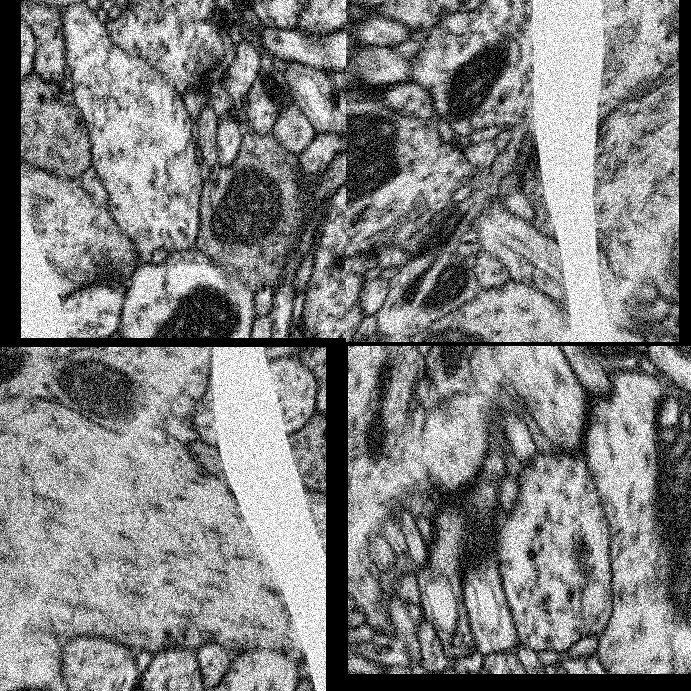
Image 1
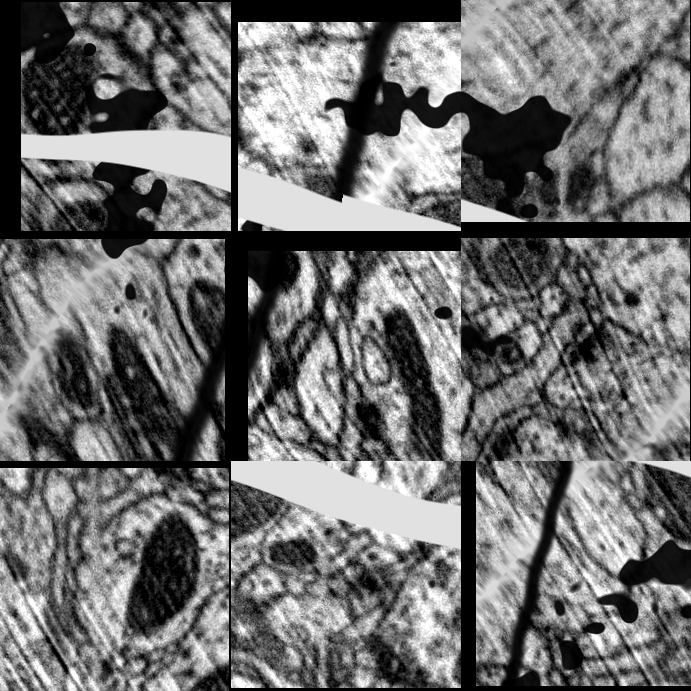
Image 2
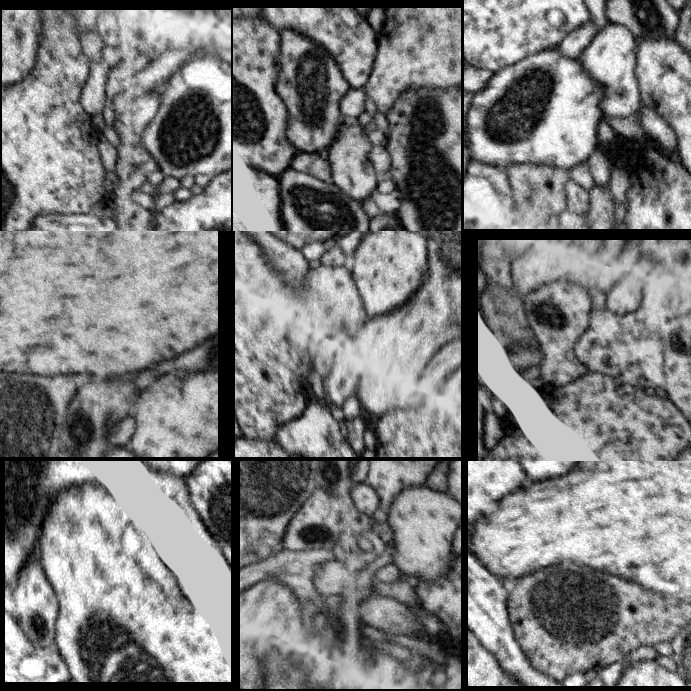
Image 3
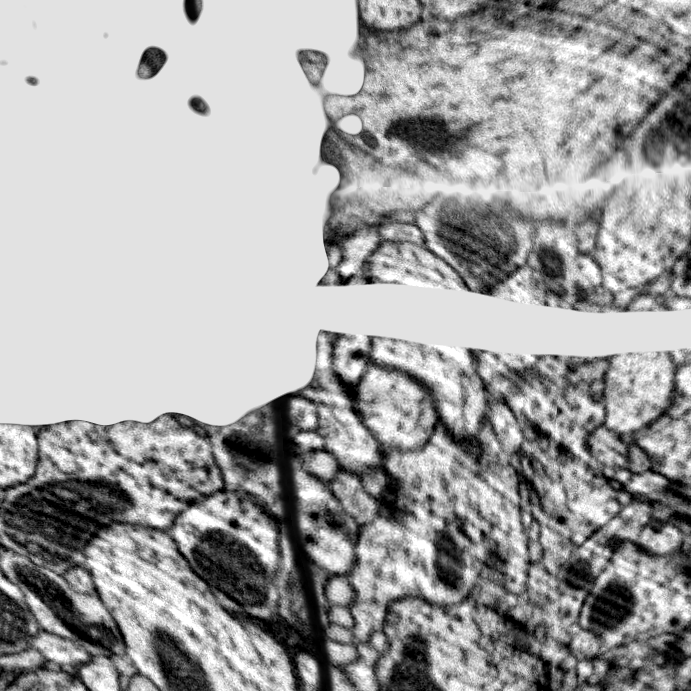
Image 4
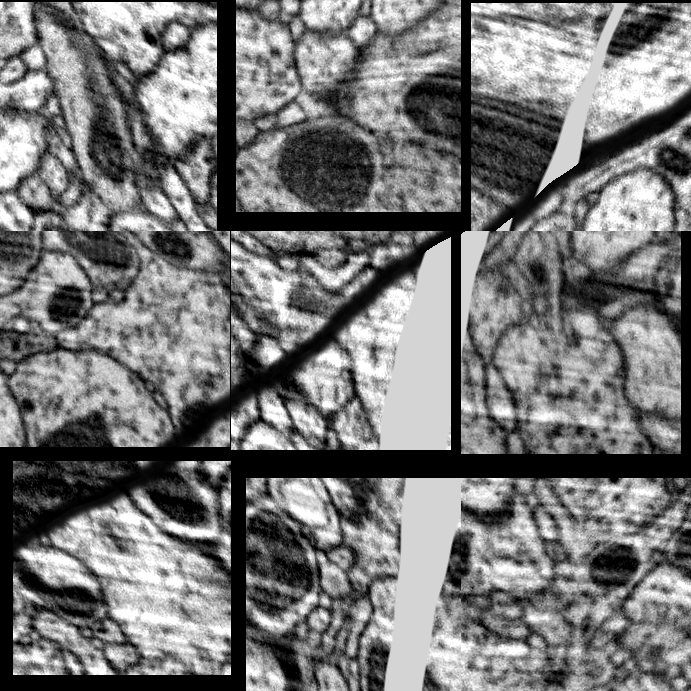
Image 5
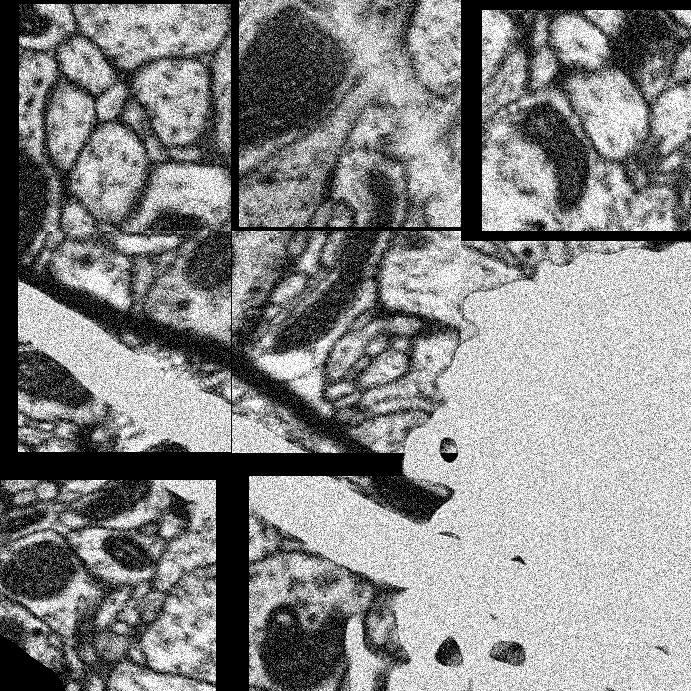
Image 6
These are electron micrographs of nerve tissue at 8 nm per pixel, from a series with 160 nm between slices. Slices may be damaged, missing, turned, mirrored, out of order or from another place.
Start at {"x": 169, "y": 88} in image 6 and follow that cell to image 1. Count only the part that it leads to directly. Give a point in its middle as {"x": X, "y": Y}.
{"x": 104, "y": 671}

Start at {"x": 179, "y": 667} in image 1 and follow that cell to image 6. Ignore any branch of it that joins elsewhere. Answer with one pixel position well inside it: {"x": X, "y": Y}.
{"x": 111, "y": 173}

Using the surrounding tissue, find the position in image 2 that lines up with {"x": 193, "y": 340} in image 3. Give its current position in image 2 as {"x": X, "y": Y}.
{"x": 650, "y": 52}

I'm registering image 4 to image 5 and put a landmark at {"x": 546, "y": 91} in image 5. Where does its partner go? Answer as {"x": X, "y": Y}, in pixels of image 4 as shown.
{"x": 496, "y": 79}

